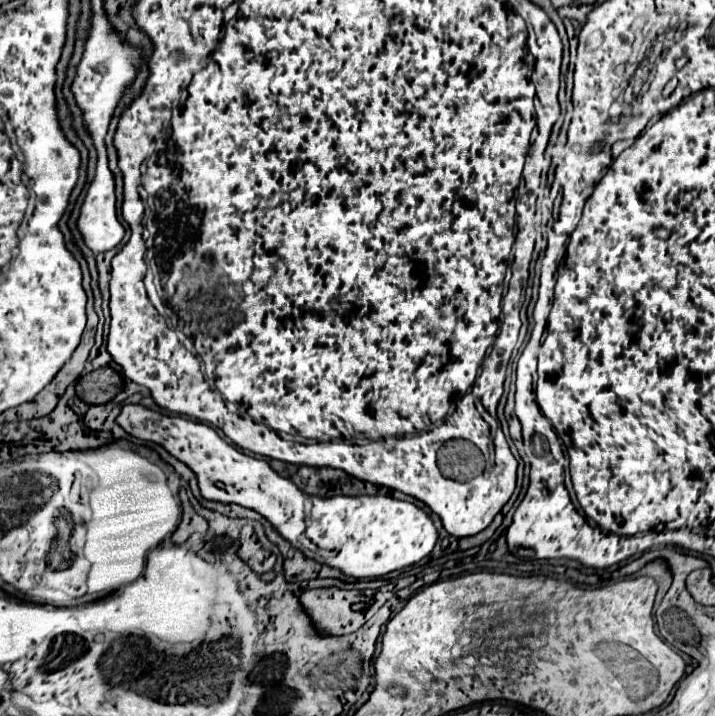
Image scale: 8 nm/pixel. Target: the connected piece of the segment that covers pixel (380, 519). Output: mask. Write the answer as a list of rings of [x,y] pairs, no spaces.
[[[125,405],[117,423],[129,435],[141,441],[153,441],[169,455],[183,461],[197,475],[205,499],[237,503],[261,513],[273,529],[305,557],[339,569],[347,577],[377,579],[391,571],[402,570],[427,557],[437,543],[439,535],[433,519],[417,505],[385,495],[329,499],[305,495],[297,485],[279,477],[267,461],[241,453],[205,423],[183,419],[181,415],[171,417],[157,413],[143,405]]]

